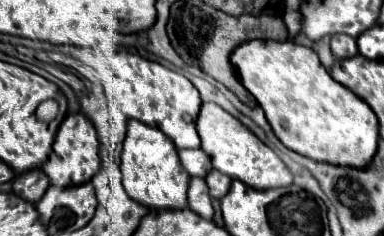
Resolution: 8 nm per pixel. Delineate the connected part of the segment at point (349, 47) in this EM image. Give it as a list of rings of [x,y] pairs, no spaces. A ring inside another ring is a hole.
[[[333,35],[331,37],[331,53],[335,59],[349,59],[357,55],[357,45],[353,37],[347,35]]]

